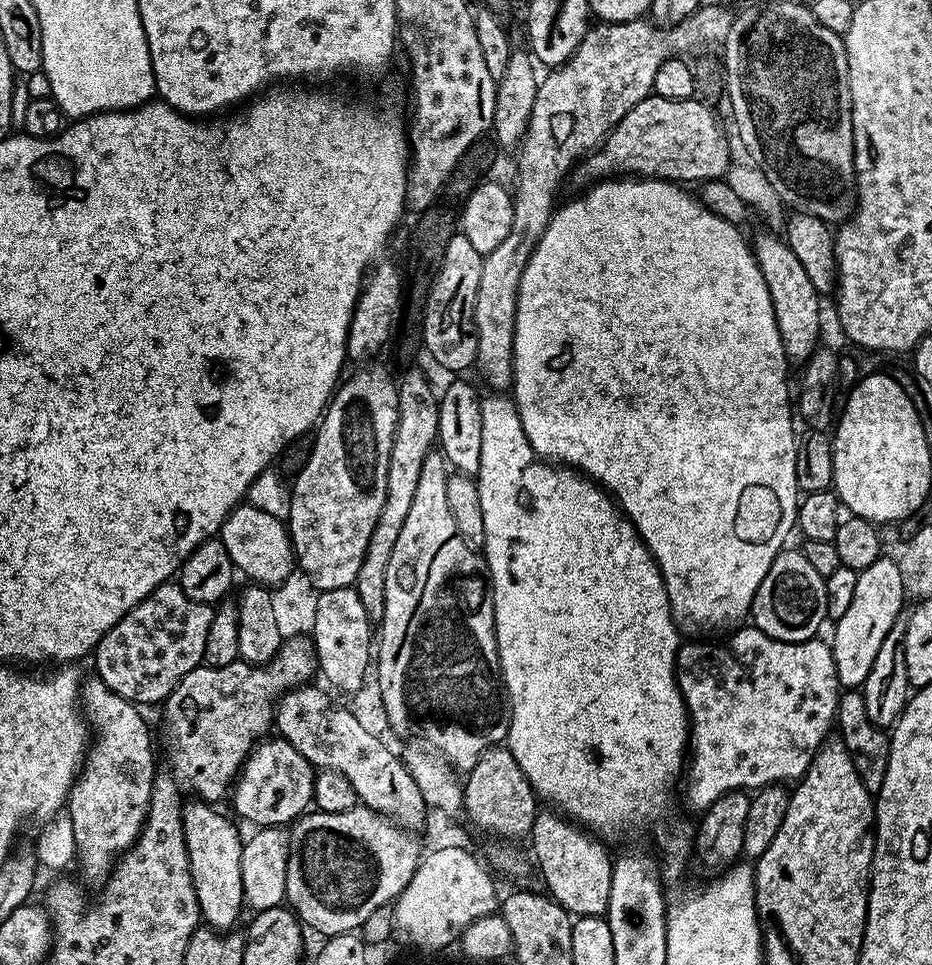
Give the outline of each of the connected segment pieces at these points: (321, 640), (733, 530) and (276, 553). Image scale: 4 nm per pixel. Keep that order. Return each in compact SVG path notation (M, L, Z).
M355 587L320 592L318 610L310 639L319 671L340 692L356 692L370 676L370 661L374 656L374 624L362 606Z
M604 178L593 183L589 192L568 200L564 205L553 211L550 222L538 242L538 246L530 254L530 262L526 270L522 270L522 278L518 282L518 306L514 318L514 354L512 355L512 386L510 395L516 402L516 409L520 415L522 426L526 430L526 438L537 456L545 462L555 462L560 466L567 466L583 472L585 476L596 481L624 511L629 522L636 528L644 545L650 550L650 554L656 560L660 573L664 579L664 589L670 602L672 621L676 629L688 638L716 638L721 634L731 633L741 627L749 619L754 594L758 594L758 586L762 586L762 578L770 570L774 558L783 552L789 543L788 535L797 527L796 510L798 507L798 489L796 487L796 450L798 447L797 421L794 419L794 396L788 393L788 368L790 361L786 350L782 346L782 334L778 330L778 322L774 318L774 306L770 302L770 290L766 288L766 278L762 276L762 270L756 261L756 255L752 252L751 243L740 233L737 225L726 222L718 214L710 212L707 206L695 195L687 192L687 187L670 180L657 180L655 178Z
M242 502L228 515L220 526L218 538L226 546L227 553L235 566L235 569L242 575L248 576L248 580L259 583L267 588L279 586L296 568L295 552L292 549L292 540L287 532L287 525L283 519L274 517L264 510L260 510L250 503Z

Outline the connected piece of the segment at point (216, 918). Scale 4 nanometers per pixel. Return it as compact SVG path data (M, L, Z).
M199 798L191 802L183 805L184 837L200 918L207 927L215 928L217 932L227 932L239 925L236 923L240 920L240 911L246 908L242 890L244 840L239 830L216 809L219 807Z

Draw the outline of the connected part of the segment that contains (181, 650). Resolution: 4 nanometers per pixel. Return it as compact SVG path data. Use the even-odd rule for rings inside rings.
M179 583L159 584L97 642L95 675L131 704L163 705L181 678L201 667L213 611L211 604L191 601Z

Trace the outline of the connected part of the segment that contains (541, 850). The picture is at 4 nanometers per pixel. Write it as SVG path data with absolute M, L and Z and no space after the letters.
M541 811L537 815L530 833L532 852L536 855L536 864L540 867L540 876L544 879L545 886L543 885L543 887L546 889L547 895L557 900L573 918L604 916L610 902L610 882L612 881L612 865L614 863L613 857L611 855L608 857L608 852L604 849L605 841L597 838L589 829L569 820L559 811L547 811Z

